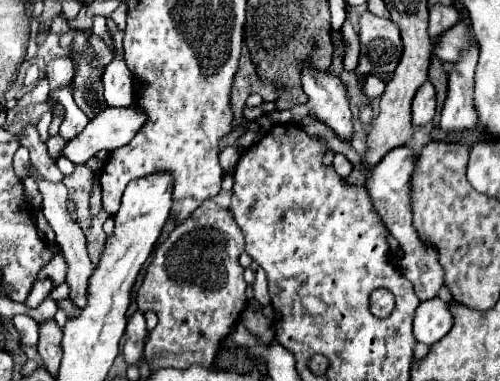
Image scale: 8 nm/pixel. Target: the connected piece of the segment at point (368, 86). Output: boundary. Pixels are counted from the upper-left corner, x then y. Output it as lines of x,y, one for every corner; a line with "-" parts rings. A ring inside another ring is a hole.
374,74
366,76
366,80
364,80
364,84
362,84
362,92
368,96
370,102
374,102
376,98
380,98
382,92
384,92
384,88
386,88
384,80
382,80
380,76
374,76

